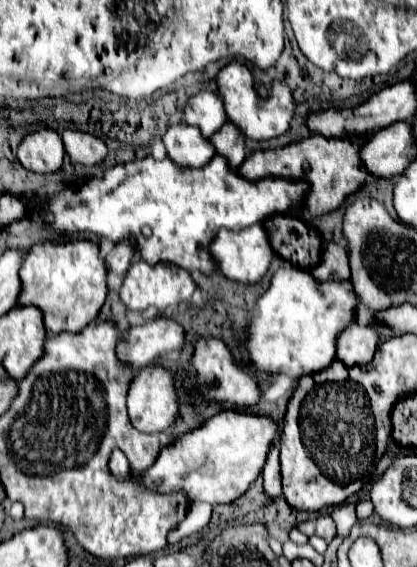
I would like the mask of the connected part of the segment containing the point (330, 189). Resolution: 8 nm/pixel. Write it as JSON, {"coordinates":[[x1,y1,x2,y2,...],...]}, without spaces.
{"coordinates":[[312,135,300,143,292,143,280,149,256,151,246,157,238,173,248,179,264,179,264,177,284,177,284,179,304,179,310,183,310,195,306,195,306,205,302,209,304,221,310,221,318,215,334,211,348,195,356,193,372,175,366,171,360,159,360,149,348,143,346,139]]}

